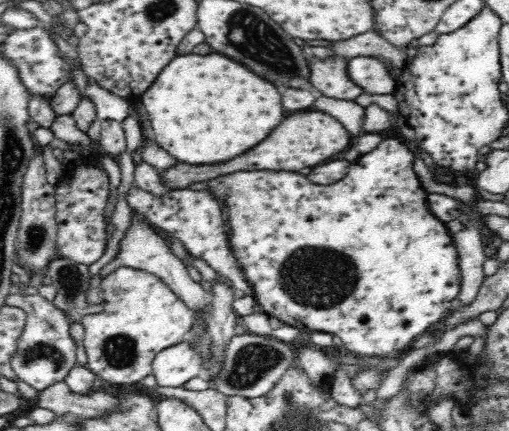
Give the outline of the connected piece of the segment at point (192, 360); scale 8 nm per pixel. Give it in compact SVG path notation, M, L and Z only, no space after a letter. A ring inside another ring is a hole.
M180 341L160 351L152 362L152 372L162 387L182 387L185 382L204 375L204 359L190 341Z

